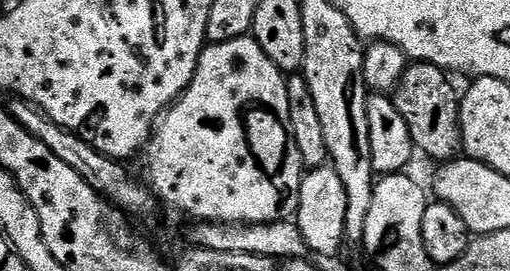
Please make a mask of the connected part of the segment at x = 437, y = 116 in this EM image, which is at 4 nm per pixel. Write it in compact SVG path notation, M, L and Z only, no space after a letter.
M412 62L399 90L395 91L394 101L406 128L410 128L413 147L420 150L436 164L451 162L461 153L460 144L460 99L458 90L452 87L447 73L429 62Z

